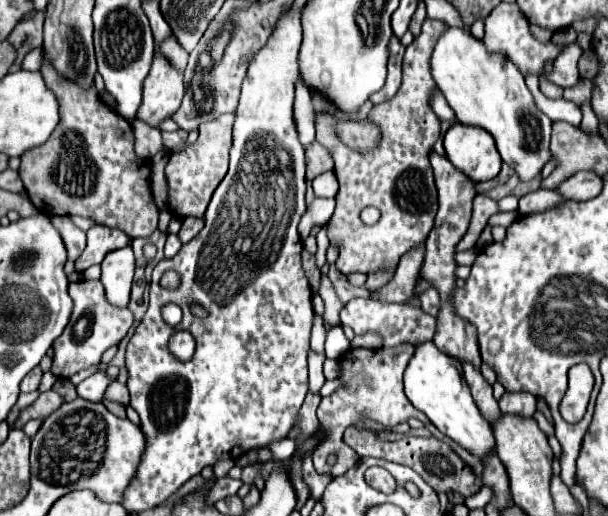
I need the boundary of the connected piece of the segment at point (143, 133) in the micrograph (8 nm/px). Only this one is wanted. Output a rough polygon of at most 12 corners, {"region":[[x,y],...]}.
{"region":[[133,122],[135,154],[153,158],[163,146],[157,128]]}

